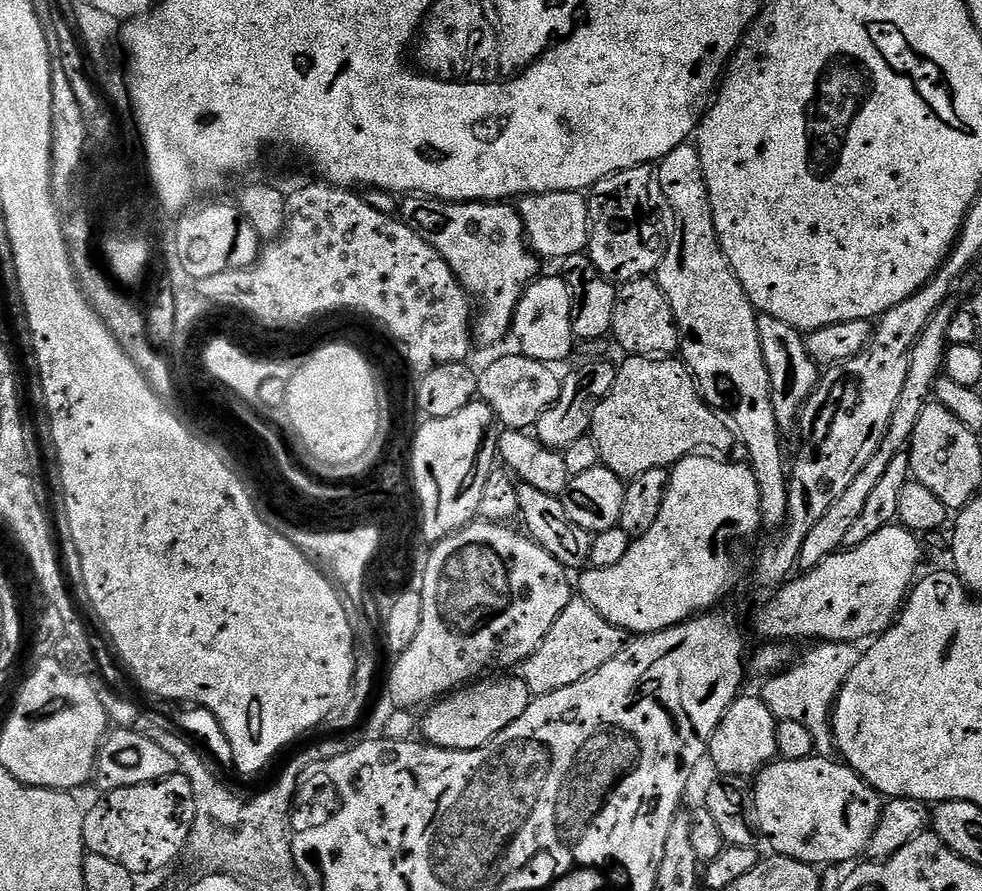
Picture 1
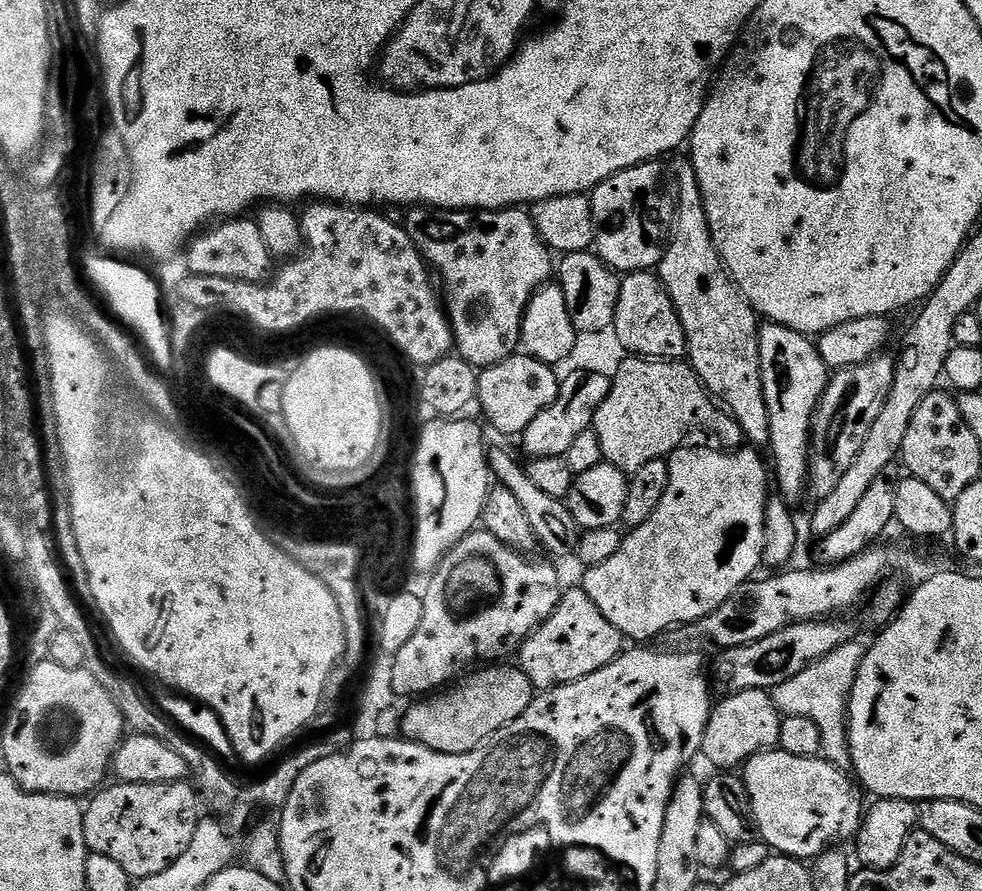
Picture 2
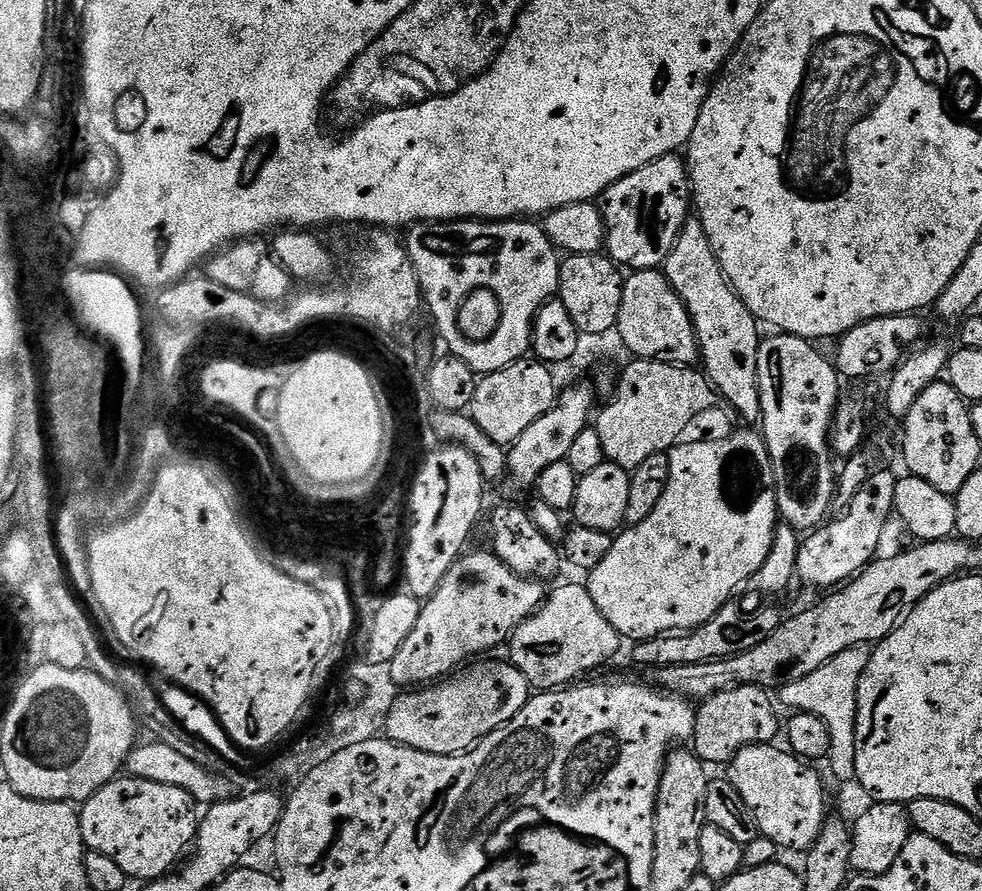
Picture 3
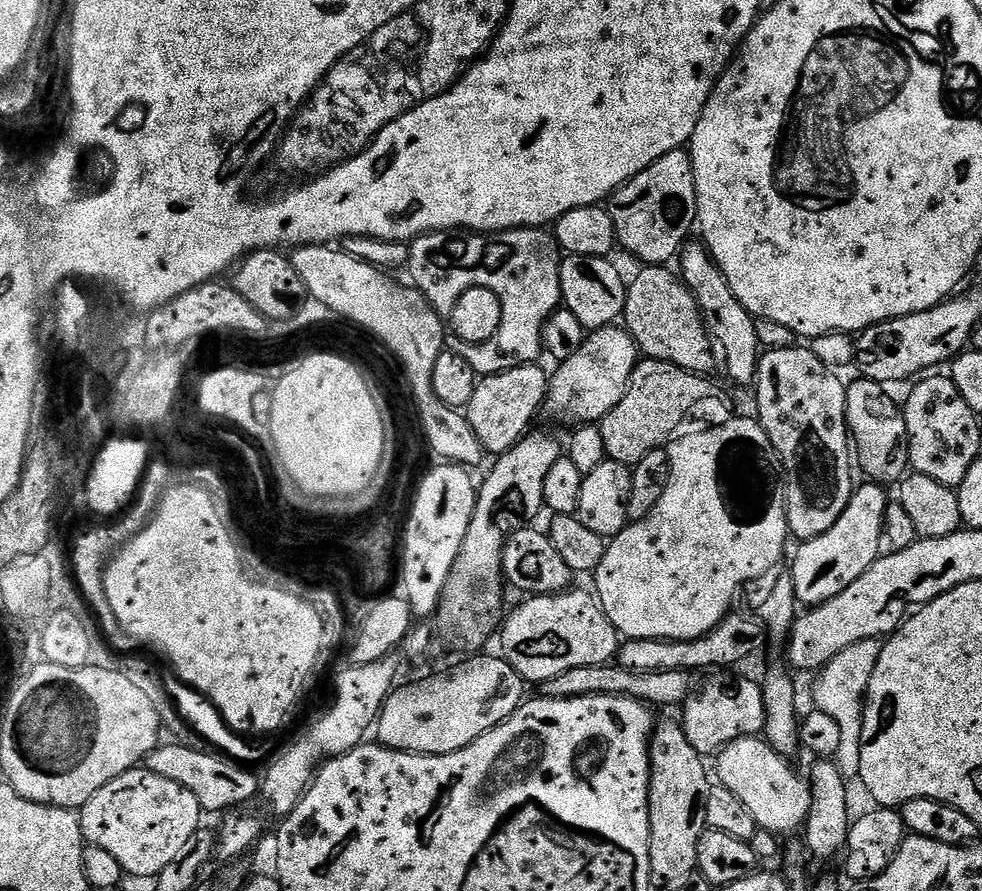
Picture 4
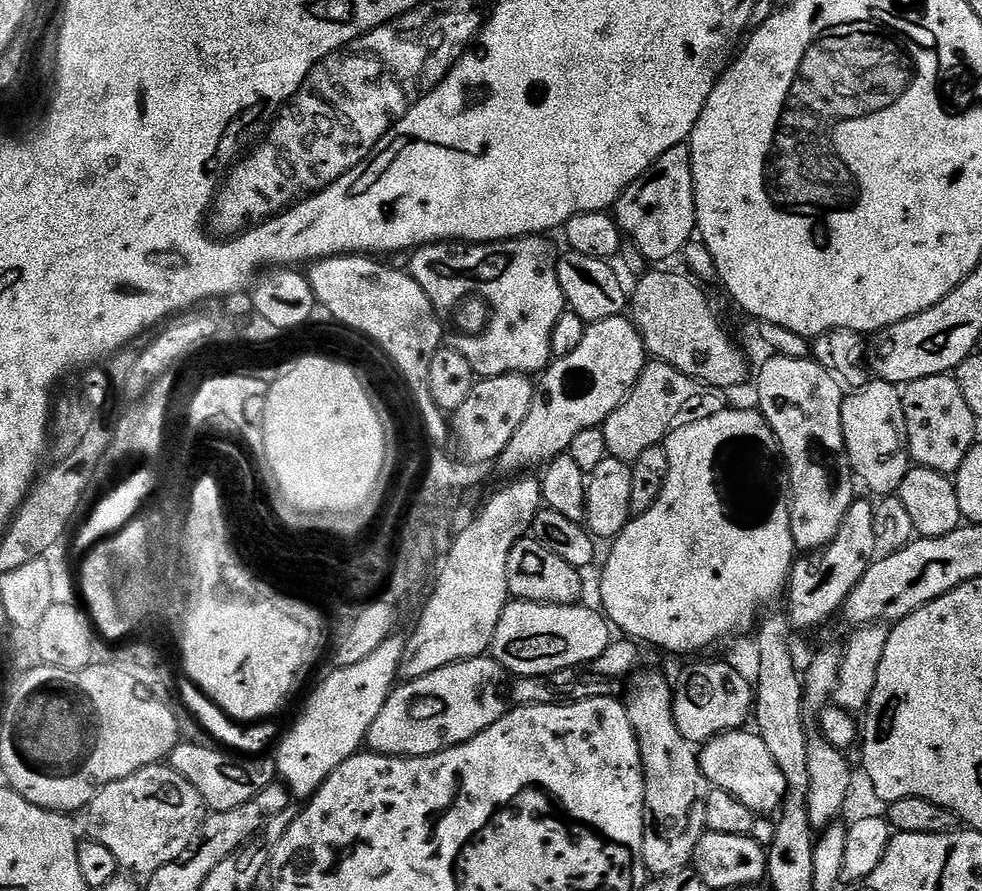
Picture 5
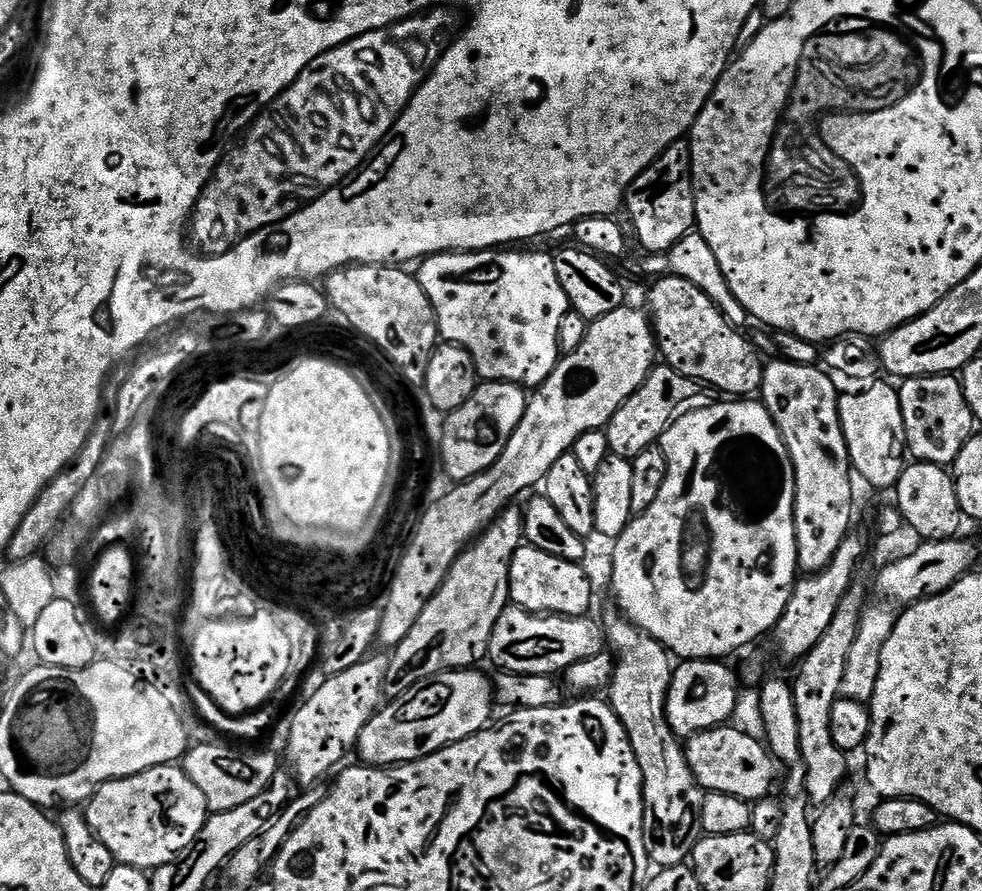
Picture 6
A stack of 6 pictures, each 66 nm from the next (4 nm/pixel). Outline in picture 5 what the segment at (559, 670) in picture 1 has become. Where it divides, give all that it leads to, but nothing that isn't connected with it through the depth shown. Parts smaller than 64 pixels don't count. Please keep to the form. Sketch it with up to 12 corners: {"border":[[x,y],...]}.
{"border":[[513,599],[491,655],[516,678],[591,665],[614,639],[584,602]]}

